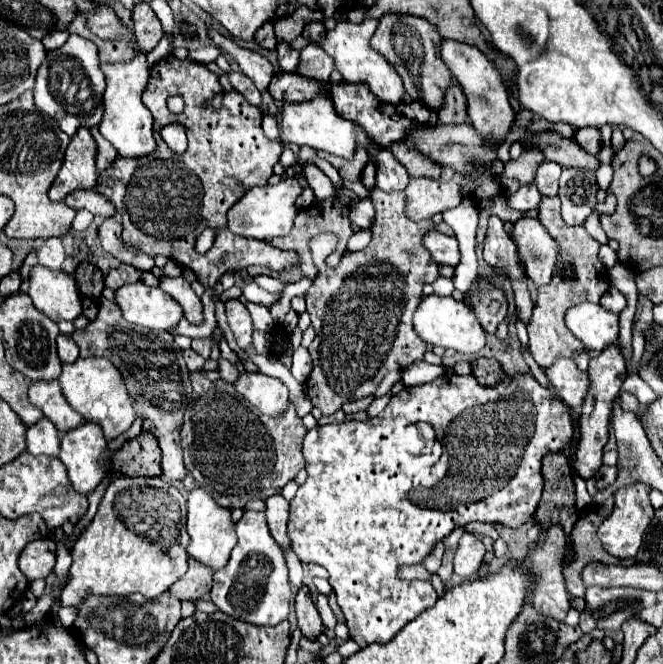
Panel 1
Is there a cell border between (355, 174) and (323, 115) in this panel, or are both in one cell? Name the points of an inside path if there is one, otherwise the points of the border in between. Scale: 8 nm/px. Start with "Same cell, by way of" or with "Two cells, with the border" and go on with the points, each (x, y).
Two cells, with the border (316, 152), (318, 150), (321, 150), (330, 153), (331, 155), (337, 156), (338, 158), (350, 161), (353, 160), (354, 156), (356, 155), (358, 144)

